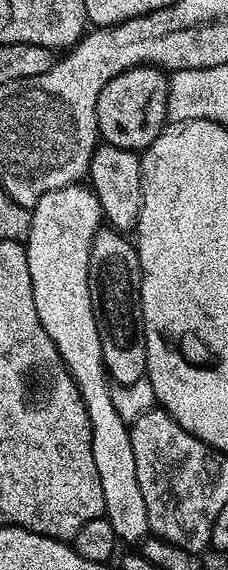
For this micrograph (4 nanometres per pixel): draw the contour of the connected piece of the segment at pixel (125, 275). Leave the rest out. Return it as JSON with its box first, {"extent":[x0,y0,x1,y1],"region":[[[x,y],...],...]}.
{"extent":[88,229,148,386],"region":[[[99,229],[92,240],[88,264],[88,284],[92,308],[98,321],[102,359],[110,380],[119,386],[136,384],[136,380],[144,378],[148,364],[140,300],[142,269],[135,243],[126,238],[129,237],[123,236],[117,230]]]}

